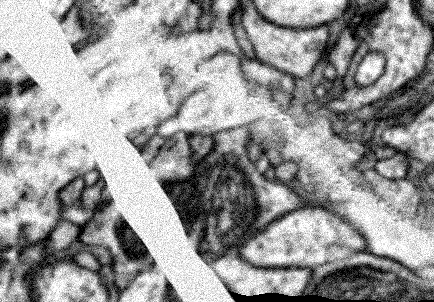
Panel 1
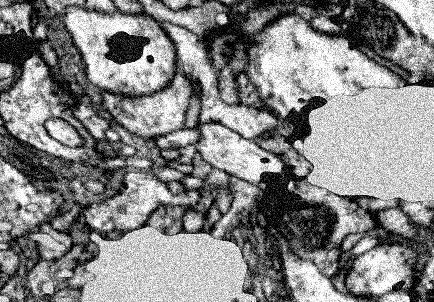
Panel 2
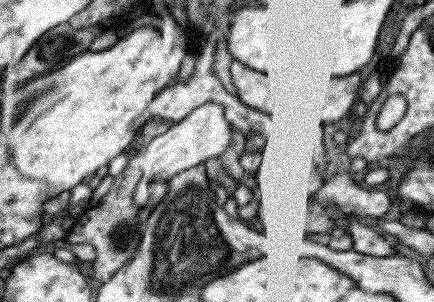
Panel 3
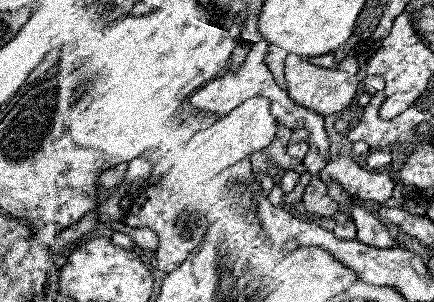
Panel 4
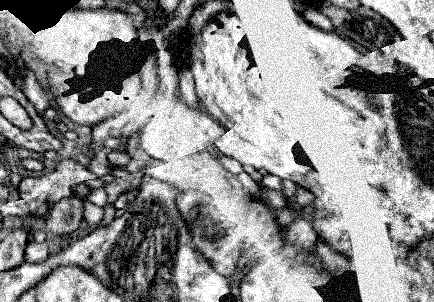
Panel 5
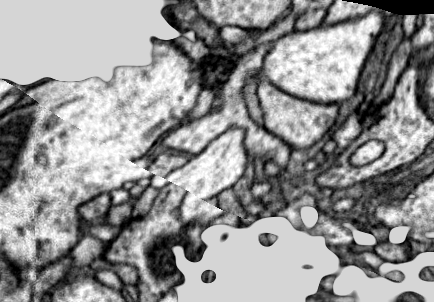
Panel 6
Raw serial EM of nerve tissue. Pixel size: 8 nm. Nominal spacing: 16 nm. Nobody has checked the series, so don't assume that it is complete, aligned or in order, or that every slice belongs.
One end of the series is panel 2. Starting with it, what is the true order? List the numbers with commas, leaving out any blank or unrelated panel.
2, 1, 6, 5, 3, 4

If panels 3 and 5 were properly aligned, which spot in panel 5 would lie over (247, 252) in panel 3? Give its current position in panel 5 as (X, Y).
(90, 263)

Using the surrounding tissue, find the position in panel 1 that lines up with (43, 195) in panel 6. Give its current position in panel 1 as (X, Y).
(27, 179)

